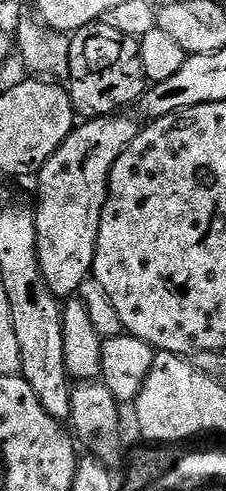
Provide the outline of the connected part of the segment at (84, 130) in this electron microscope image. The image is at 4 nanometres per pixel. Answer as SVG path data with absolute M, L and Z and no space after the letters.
M123 112L105 118L88 118L80 121L70 136L49 156L47 163L37 171L39 178L39 203L33 206L37 220L37 260L41 264L41 272L45 282L55 297L60 300L70 299L78 295L82 282L92 277L95 269L95 253L97 252L97 236L103 219L103 205L107 199L107 181L116 160L133 144L140 132L140 123L126 118Z

